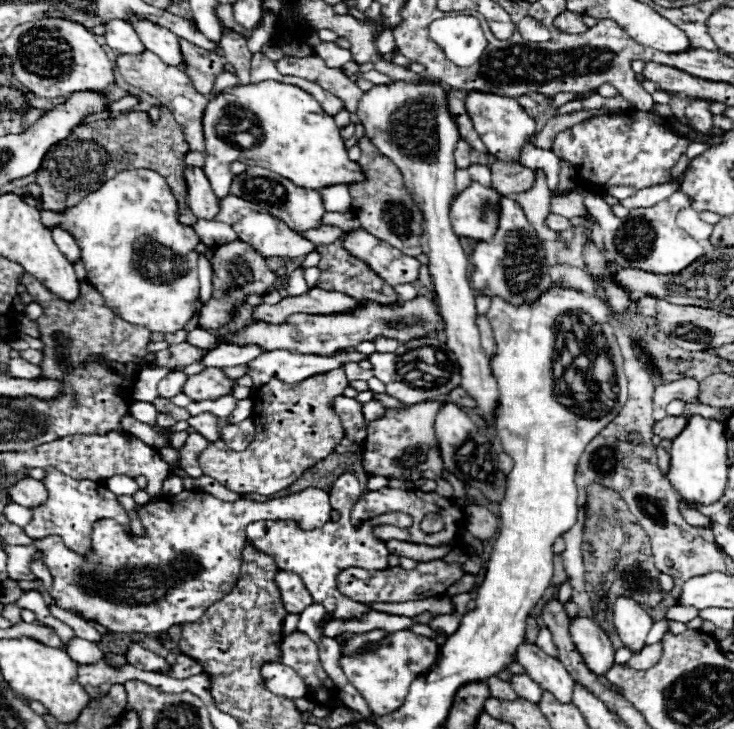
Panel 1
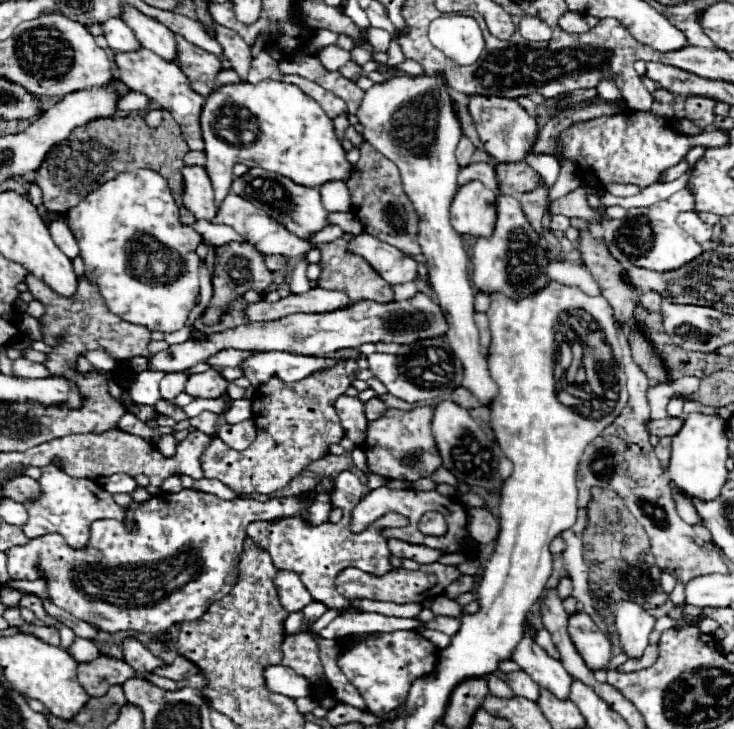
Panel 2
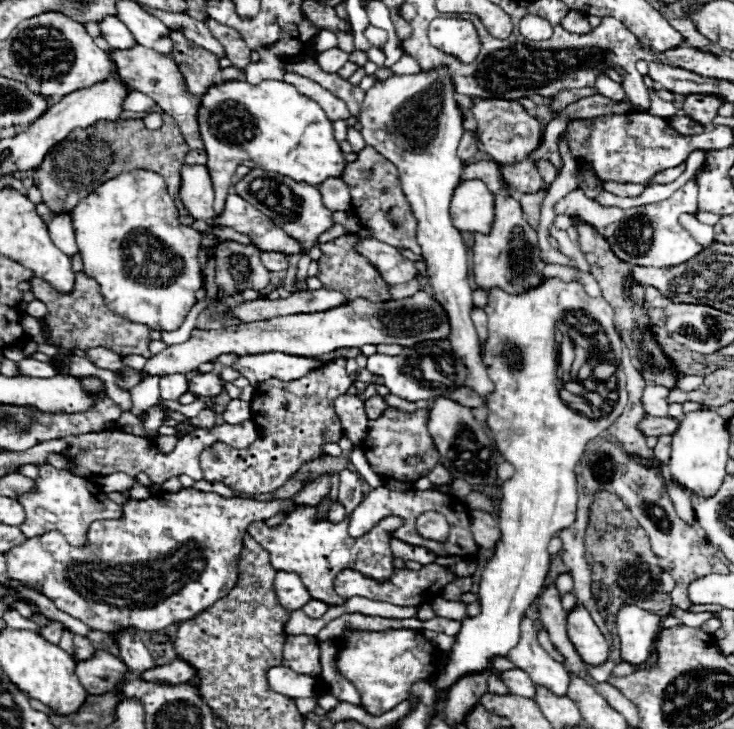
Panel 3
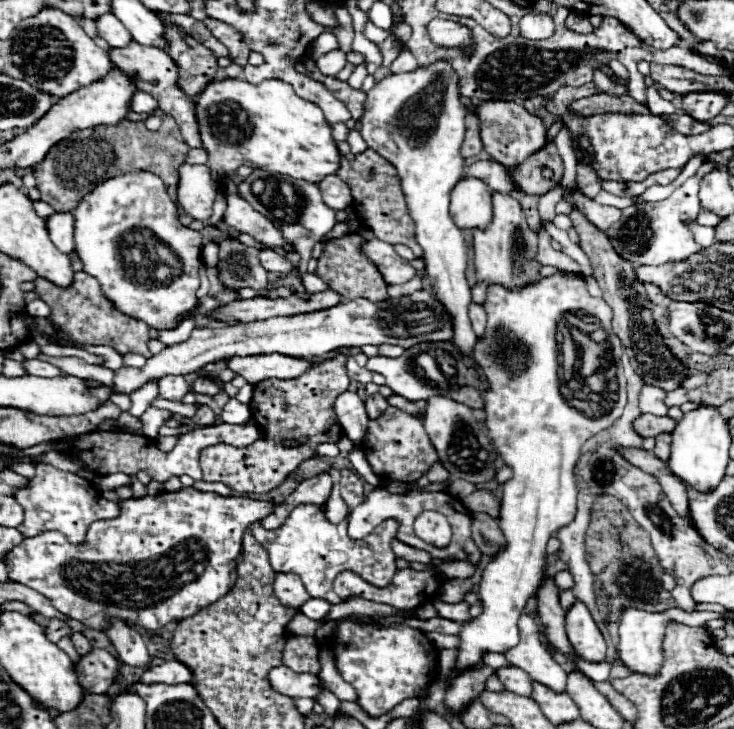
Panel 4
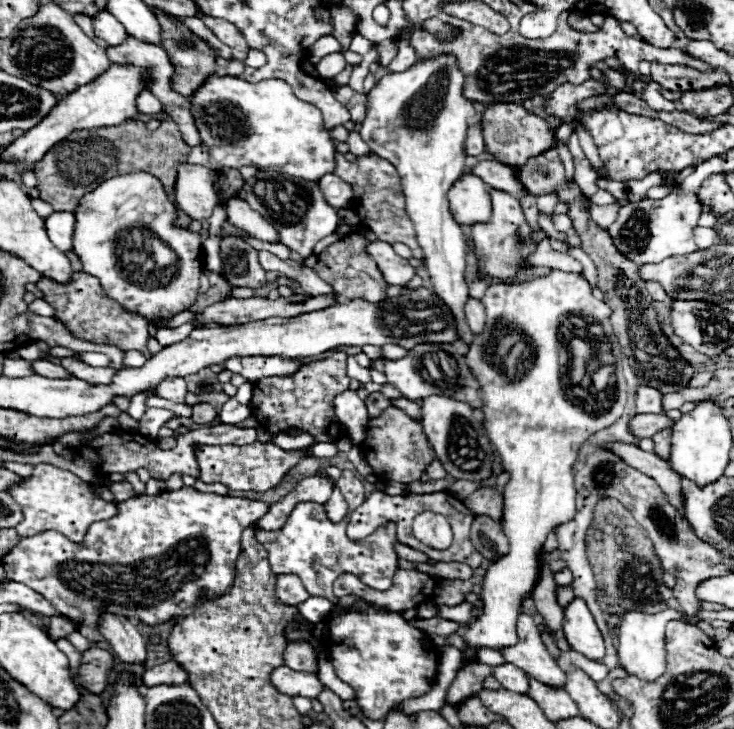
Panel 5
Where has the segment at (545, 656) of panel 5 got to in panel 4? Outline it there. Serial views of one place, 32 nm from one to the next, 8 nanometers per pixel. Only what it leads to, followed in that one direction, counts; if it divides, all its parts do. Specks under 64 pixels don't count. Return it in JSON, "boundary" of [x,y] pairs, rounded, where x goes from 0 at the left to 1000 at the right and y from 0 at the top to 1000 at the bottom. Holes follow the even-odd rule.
{"boundary":[[[711,842],[706,861],[708,861],[708,881],[706,886],[695,889],[687,897],[689,905],[703,916],[719,922],[728,936],[736,936],[755,949],[771,949],[774,922],[768,922],[768,916],[760,908],[755,908],[749,894],[736,883],[733,878],[736,861],[730,850]]]}

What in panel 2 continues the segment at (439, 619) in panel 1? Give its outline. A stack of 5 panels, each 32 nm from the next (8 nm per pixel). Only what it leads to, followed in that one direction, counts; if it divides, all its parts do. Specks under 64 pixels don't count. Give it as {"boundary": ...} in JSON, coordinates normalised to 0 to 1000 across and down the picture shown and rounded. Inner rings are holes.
{"boundary":[[[594,845],[591,850],[580,853],[580,861],[597,864],[597,867],[605,867],[605,870],[616,872],[616,870],[621,870],[624,861],[627,861],[627,848],[616,848],[616,845]]]}

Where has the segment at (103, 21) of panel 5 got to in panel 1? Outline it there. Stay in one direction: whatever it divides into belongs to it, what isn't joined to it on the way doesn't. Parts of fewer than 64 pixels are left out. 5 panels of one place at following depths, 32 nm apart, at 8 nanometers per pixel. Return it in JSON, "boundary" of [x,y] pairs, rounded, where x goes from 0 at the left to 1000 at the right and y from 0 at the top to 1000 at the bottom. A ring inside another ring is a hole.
{"boundary":[[[153,27],[144,33],[147,44],[144,49],[144,60],[158,69],[161,74],[188,74],[196,71],[196,60],[191,58],[185,41],[169,30],[169,27]]]}

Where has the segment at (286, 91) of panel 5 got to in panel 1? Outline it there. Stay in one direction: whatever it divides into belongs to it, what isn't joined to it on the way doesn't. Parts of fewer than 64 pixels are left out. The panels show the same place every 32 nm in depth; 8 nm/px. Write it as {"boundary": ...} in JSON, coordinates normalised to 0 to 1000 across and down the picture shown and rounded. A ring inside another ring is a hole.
{"boundary":[[[371,110],[322,118],[283,140],[275,167],[281,189],[278,236],[297,272],[308,272],[308,263],[313,261],[313,222],[319,219],[379,236],[409,258],[436,261],[444,255],[474,255],[499,247],[490,225],[474,217],[469,189],[463,187],[455,162],[406,118]],[[327,184],[343,187],[341,200],[327,200],[322,195],[322,187]]]}

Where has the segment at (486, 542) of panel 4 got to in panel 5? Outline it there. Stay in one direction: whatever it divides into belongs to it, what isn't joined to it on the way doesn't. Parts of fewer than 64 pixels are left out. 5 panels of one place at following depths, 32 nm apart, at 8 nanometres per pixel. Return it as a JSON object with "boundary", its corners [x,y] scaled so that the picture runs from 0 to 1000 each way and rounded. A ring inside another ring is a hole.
{"boundary":[[[649,705],[640,741],[662,768],[678,768],[684,760],[692,757],[692,738],[687,735],[681,719],[665,708]]]}

